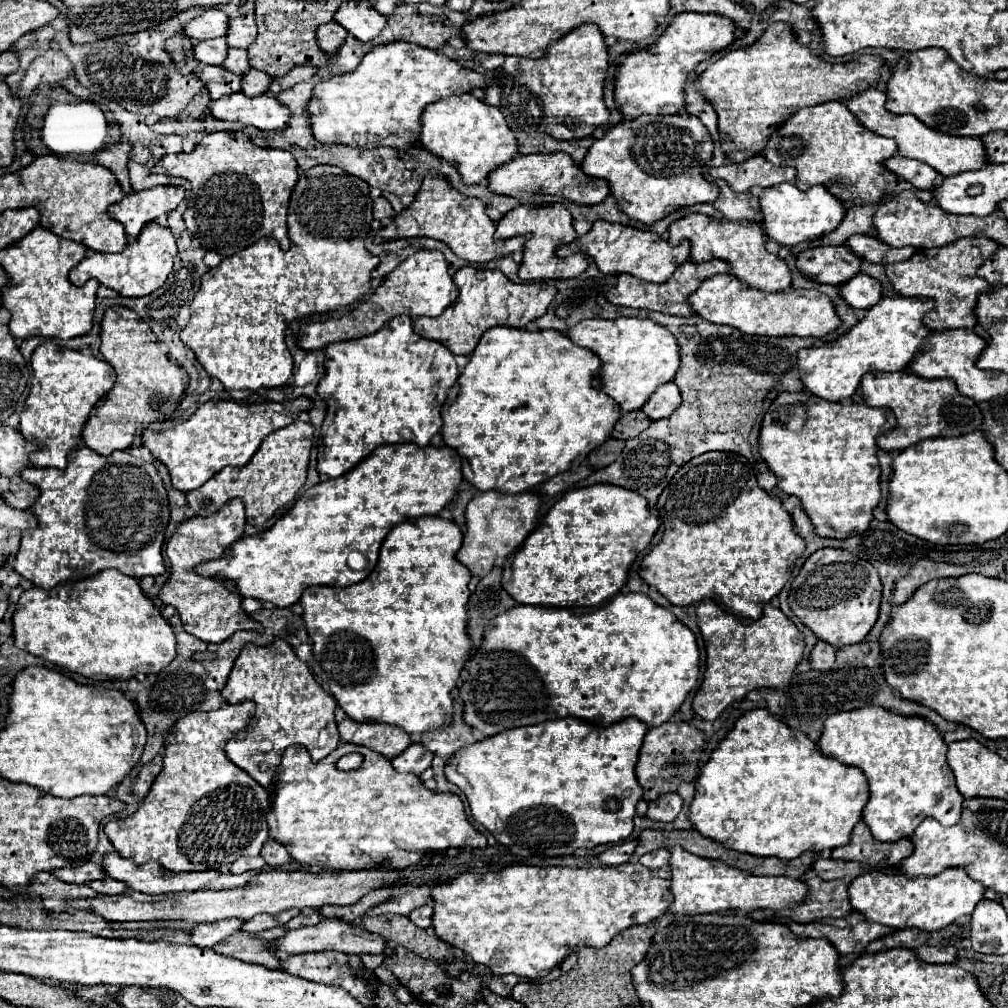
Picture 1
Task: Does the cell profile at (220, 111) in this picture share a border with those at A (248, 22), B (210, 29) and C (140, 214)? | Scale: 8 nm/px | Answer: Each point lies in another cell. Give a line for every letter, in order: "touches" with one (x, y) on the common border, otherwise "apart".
A: apart
B: apart
C: apart

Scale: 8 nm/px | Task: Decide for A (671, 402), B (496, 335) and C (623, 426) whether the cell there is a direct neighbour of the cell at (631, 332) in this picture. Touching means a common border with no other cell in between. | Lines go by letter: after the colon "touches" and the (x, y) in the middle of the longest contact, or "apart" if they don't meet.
A: touches (654, 392)
B: touches (600, 372)
C: touches (632, 410)

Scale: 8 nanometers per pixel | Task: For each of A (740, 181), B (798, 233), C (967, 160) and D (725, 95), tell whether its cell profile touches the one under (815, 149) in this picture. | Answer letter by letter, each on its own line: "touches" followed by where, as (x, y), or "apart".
A: touches (780, 166)
B: touches (822, 187)
C: touches (869, 128)
D: touches (796, 112)

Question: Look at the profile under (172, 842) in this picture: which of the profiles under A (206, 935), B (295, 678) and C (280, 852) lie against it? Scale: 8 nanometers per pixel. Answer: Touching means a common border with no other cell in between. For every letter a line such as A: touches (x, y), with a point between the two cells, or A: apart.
A: apart
B: touches (237, 764)
C: touches (263, 845)

